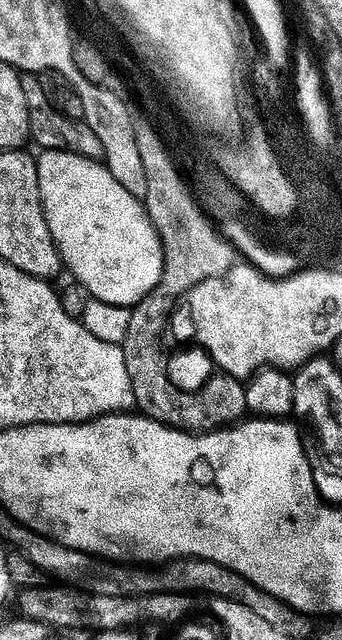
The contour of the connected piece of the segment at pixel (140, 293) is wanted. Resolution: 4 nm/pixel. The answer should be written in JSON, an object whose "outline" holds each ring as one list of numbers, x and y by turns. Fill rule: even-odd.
{"outline":[[51,150,39,156,36,168,46,225,50,225,50,233,64,258,67,274,72,274,93,300,135,307,158,285,164,265,163,241,151,223,145,204,122,189,114,173,110,173,103,162,94,159]]}

